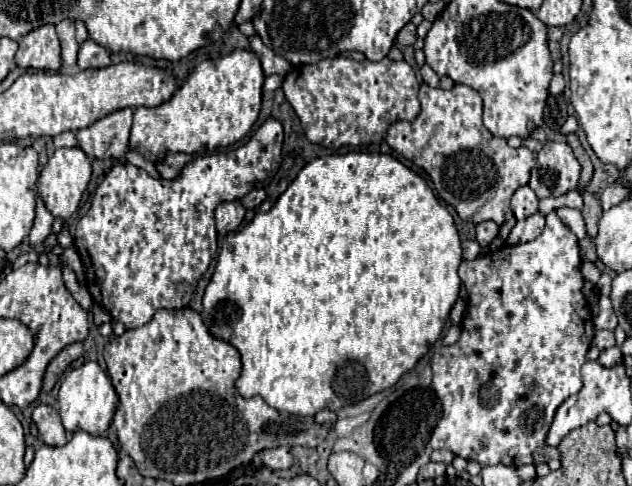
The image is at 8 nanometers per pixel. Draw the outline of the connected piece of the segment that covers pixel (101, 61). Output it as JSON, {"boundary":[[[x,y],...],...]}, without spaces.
{"boundary":[[[86,40],[82,46],[80,46],[80,52],[78,52],[78,68],[80,70],[86,70],[86,68],[104,68],[104,66],[110,66],[112,60],[110,60],[110,52],[96,44],[94,40]]]}

